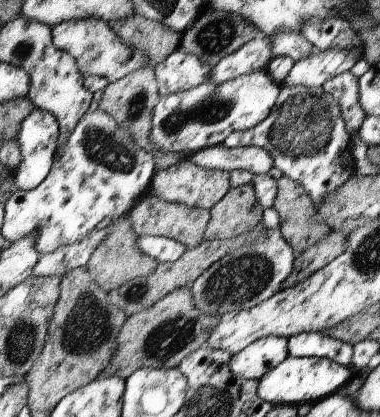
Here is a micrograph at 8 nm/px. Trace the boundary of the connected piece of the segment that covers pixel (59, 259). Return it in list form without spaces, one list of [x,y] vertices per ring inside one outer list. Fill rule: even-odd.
[[[106,227],[95,232],[93,236],[90,235],[85,238],[82,242],[57,248],[54,252],[46,253],[45,255],[41,254],[32,275],[61,278],[71,270],[85,267],[99,244],[106,240],[107,234],[108,228]]]

